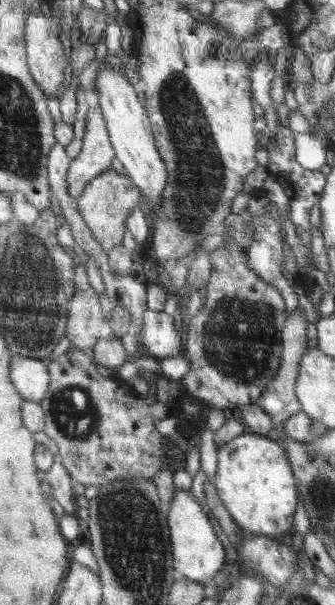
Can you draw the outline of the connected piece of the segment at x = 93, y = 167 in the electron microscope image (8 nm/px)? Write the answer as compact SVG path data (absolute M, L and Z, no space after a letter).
M89 107L85 136L80 153L72 160L67 171L67 192L78 198L93 177L111 169L116 155L111 146L100 108Z

